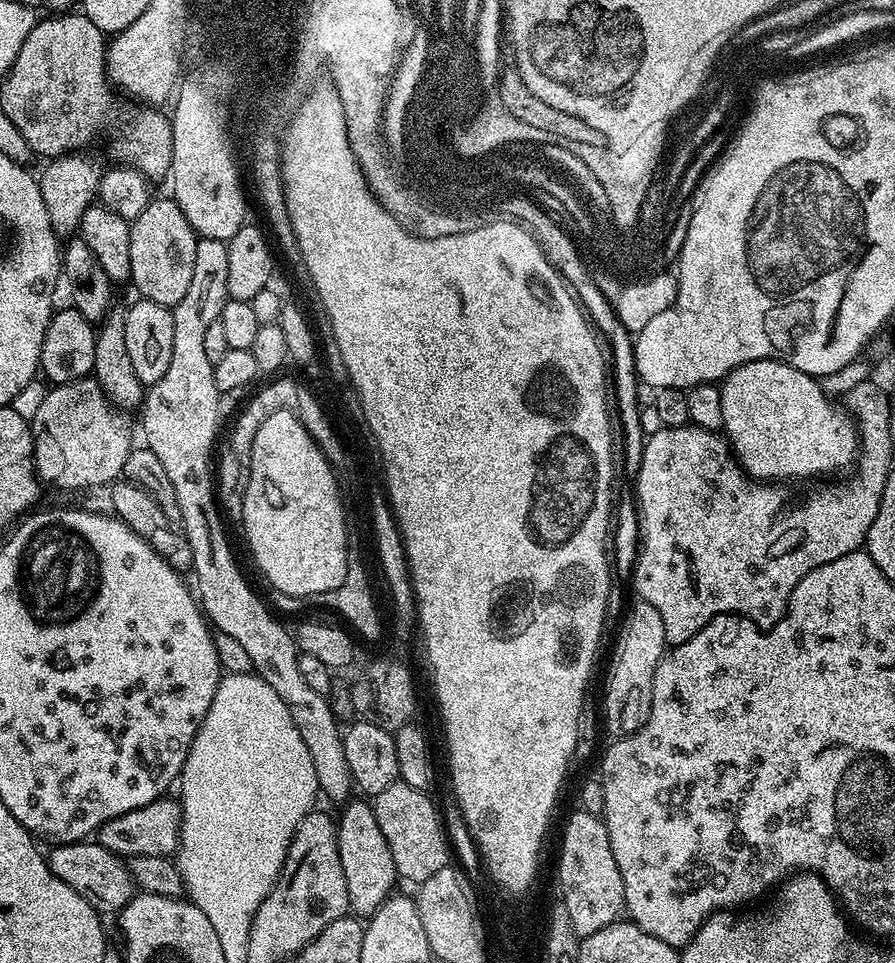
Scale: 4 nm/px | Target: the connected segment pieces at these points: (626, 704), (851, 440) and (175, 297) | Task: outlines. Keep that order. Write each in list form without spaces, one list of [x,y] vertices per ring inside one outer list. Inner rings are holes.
[[[637,599],[635,603],[620,628],[620,637],[617,638],[616,645],[612,648],[612,661],[608,664],[608,681],[604,684],[604,700],[602,696],[603,723],[608,723],[609,730],[613,732],[611,735],[616,738],[632,736],[650,718],[654,674],[666,651],[666,629],[662,627],[662,618],[658,615],[658,610],[654,610],[650,602],[642,599]]]
[[[755,360],[754,362],[746,362],[742,366],[738,366],[731,372],[729,376],[724,377],[719,385],[722,394],[722,429],[723,435],[726,437],[733,456],[736,457],[737,464],[757,482],[792,482],[797,478],[824,478],[827,472],[836,472],[839,468],[844,468],[853,463],[858,456],[858,428],[855,423],[850,421],[849,415],[841,408],[839,403],[832,404],[830,397],[824,393],[824,388],[819,379],[810,374],[806,374],[802,370],[798,370],[794,366],[784,364],[780,360]]]
[[[156,198],[149,199],[146,210],[142,210],[142,214],[138,214],[136,220],[131,221],[130,224],[130,284],[140,291],[139,295],[143,299],[150,302],[158,302],[162,306],[173,309],[178,302],[182,302],[182,298],[186,295],[186,290],[190,287],[190,277],[194,274],[194,254],[196,253],[196,241],[198,237],[196,231],[190,226],[190,222],[186,222],[186,214],[182,214],[182,210],[176,204],[175,200],[165,198],[165,200],[156,200]]]

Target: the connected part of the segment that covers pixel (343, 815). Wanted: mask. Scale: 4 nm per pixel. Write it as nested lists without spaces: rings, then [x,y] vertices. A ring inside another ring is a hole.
[[[352,798],[339,809],[336,837],[338,838],[338,854],[342,858],[342,874],[346,874],[346,890],[351,911],[356,914],[371,914],[384,905],[385,900],[393,895],[395,884],[398,884],[394,858],[390,854],[390,846],[386,846],[386,837],[378,826],[378,818],[374,818],[374,810],[367,799]]]

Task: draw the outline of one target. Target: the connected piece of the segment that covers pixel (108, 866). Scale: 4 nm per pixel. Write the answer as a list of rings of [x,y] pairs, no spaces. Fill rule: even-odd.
[[[77,842],[74,844],[56,844],[53,852],[47,853],[46,859],[50,870],[70,890],[74,890],[90,906],[101,914],[119,913],[121,908],[125,908],[134,895],[134,881],[128,872],[128,865],[115,852],[106,850],[101,844],[95,842]]]

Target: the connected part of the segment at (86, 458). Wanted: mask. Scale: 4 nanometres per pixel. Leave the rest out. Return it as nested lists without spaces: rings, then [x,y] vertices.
[[[85,378],[58,384],[47,389],[36,413],[30,416],[32,430],[32,462],[37,477],[45,485],[57,484],[60,488],[100,488],[111,485],[123,473],[126,458],[132,453],[134,441],[123,411],[117,410],[95,378]]]

